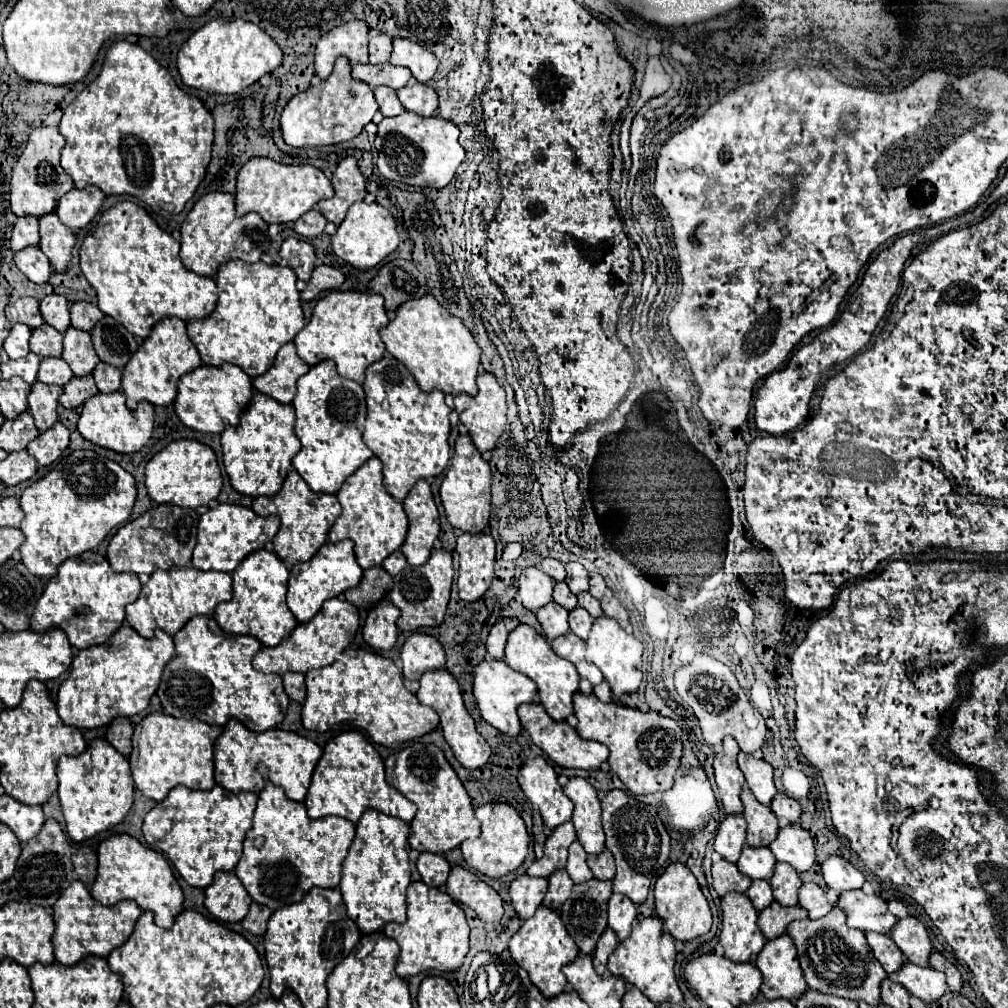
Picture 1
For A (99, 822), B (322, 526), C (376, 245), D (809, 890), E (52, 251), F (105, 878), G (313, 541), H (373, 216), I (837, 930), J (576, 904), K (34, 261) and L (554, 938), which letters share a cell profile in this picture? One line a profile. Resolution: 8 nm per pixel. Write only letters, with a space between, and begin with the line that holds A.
A
B G
C H
D
E
F
I
J
K
L

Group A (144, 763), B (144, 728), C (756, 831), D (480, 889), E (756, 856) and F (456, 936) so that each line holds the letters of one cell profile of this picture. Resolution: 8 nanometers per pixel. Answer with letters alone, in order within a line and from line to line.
A B
C
D
E
F

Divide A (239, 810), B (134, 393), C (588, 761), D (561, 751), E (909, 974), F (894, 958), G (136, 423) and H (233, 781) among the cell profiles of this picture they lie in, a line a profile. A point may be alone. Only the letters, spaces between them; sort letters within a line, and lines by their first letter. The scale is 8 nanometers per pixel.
A
B
C D
E
F
G
H

